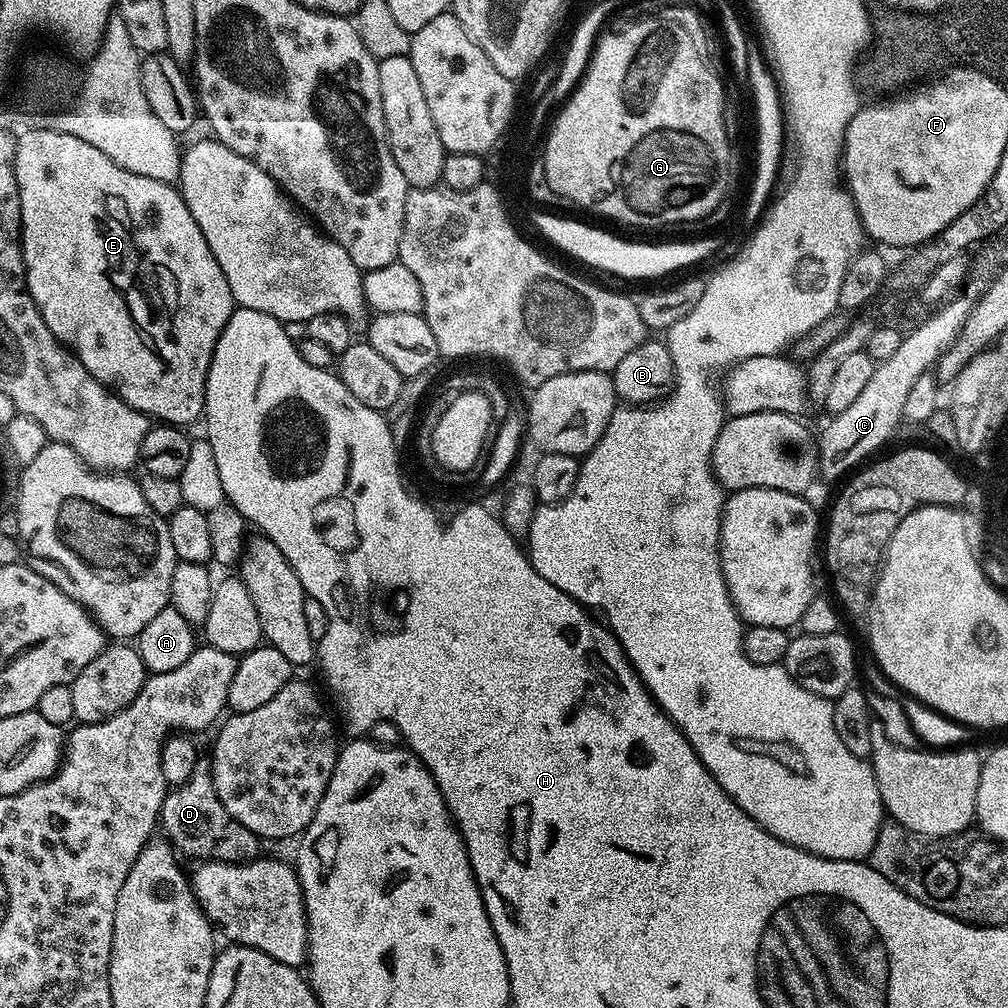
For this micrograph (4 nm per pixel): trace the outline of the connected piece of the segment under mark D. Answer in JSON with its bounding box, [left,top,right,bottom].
[159,763,261,865]

